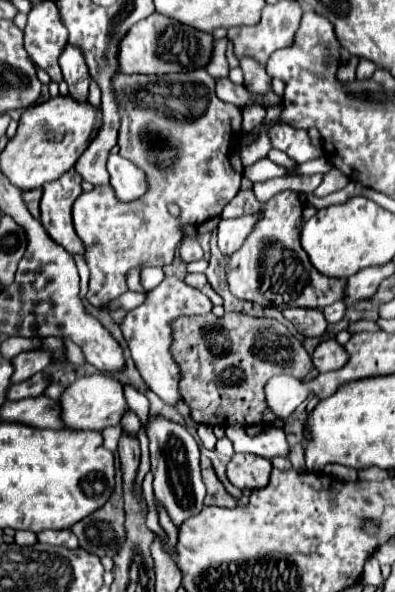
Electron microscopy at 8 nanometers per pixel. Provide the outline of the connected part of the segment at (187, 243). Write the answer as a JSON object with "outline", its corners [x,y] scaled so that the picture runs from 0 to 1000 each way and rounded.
{"outline":[[[473,382],[463,389],[463,405],[458,405],[458,416],[453,416],[453,429],[458,429],[458,439],[468,446],[514,436],[514,422],[509,422],[509,416],[499,409],[499,389],[494,389],[494,382]]]}

